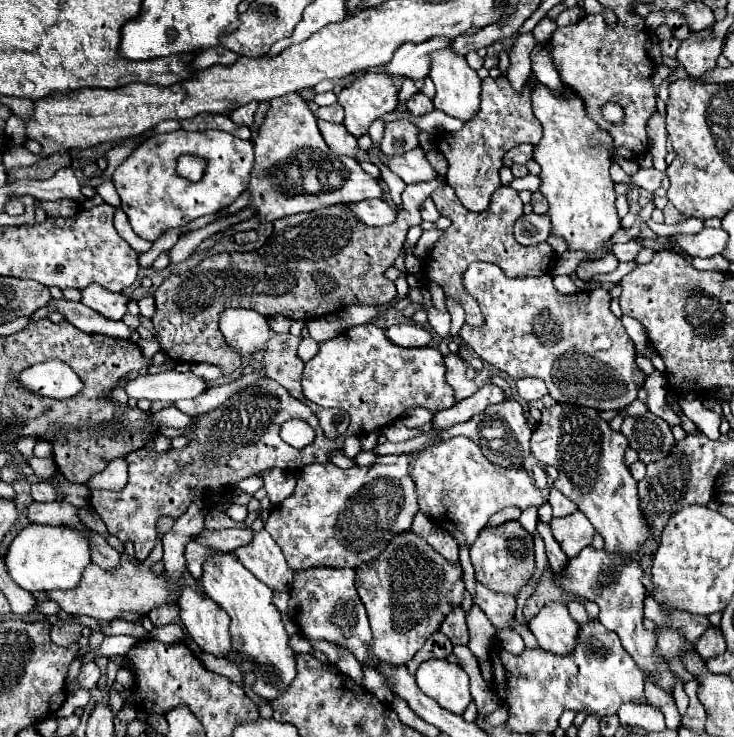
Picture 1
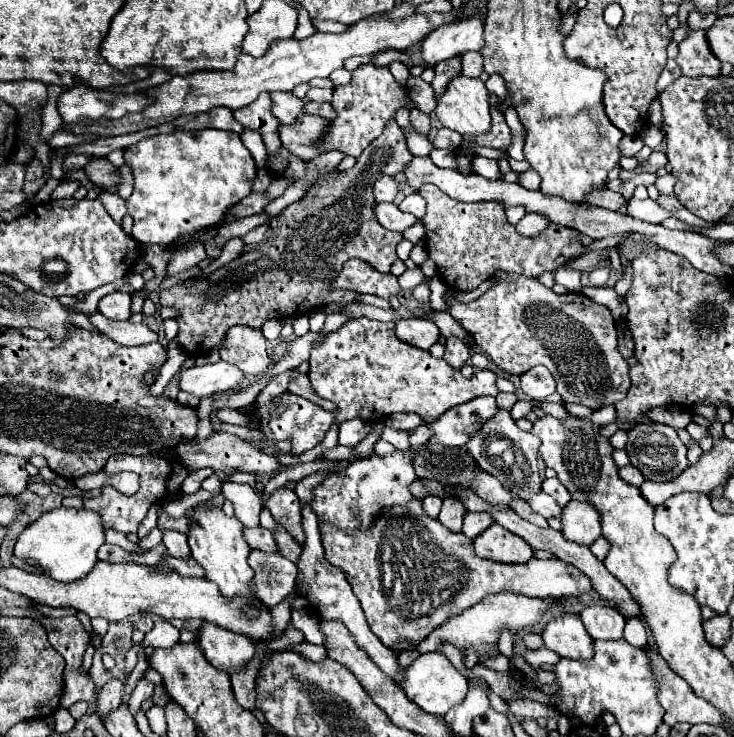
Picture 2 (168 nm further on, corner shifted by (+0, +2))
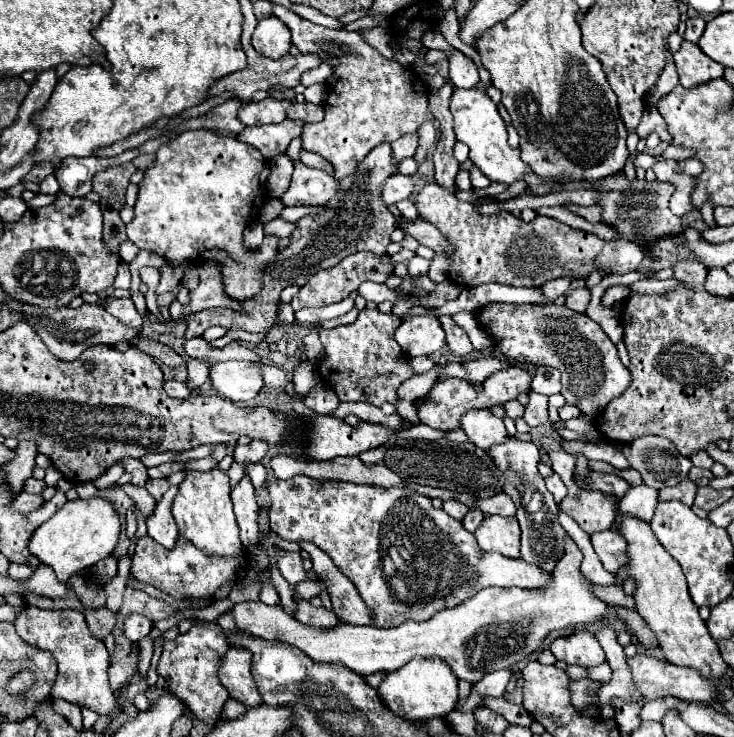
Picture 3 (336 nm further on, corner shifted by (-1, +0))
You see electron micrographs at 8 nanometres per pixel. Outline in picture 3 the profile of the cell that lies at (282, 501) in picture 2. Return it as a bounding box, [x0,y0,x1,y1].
[299,542,373,626]

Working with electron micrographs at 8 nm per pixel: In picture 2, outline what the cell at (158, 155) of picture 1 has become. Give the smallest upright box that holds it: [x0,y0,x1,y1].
[124,128,257,244]

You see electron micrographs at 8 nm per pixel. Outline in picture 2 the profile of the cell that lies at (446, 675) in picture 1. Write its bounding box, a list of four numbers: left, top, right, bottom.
[404,652,468,716]

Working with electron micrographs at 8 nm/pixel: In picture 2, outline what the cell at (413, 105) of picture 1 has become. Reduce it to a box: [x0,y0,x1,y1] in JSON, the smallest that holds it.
[410,106,430,134]

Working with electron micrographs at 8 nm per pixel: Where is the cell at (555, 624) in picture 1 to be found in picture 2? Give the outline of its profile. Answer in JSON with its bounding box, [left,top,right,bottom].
[542,614,592,658]

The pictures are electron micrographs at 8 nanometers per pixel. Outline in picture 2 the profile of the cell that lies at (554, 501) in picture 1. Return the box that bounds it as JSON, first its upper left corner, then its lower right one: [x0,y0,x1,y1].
[542,478,572,508]

